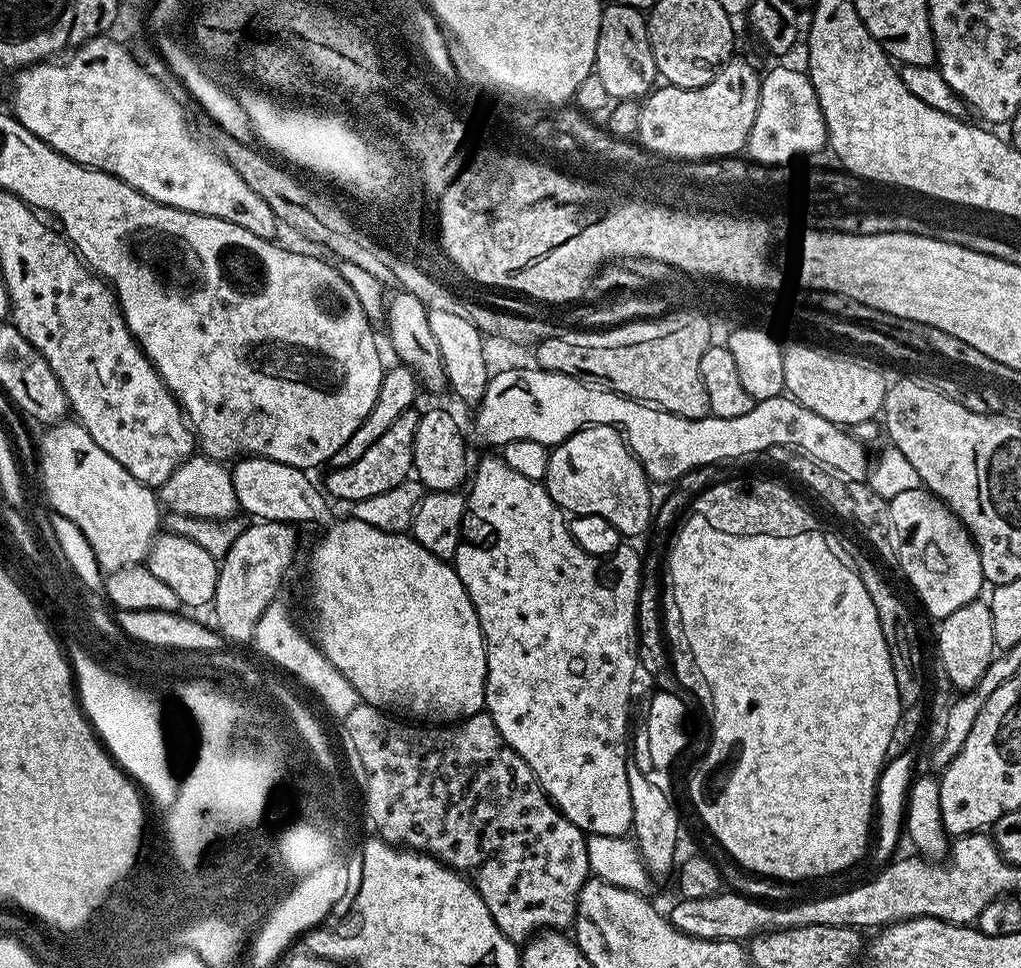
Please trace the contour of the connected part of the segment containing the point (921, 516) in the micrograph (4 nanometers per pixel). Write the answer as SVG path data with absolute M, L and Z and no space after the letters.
M921 486L898 494L898 498L888 501L888 509L896 531L898 565L930 615L942 621L954 610L981 599L980 591L986 588L986 581L980 552L964 523L943 500Z

